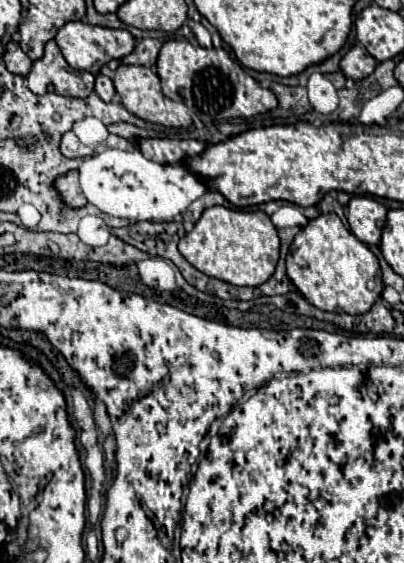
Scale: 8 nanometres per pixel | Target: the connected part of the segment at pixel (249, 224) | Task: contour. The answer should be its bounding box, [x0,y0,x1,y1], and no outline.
[180,206,278,286]

